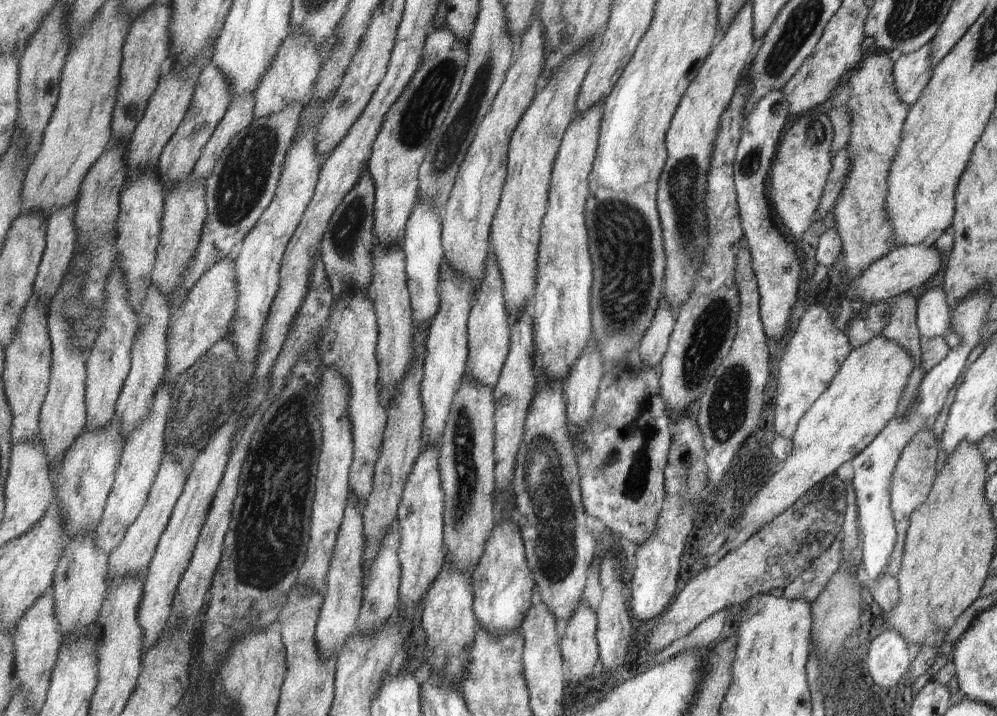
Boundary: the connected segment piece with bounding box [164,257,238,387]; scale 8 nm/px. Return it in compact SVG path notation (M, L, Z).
M235 257L223 259L221 262L218 262L217 265L211 267L210 270L195 283L195 286L186 296L184 303L177 310L173 311L172 317L170 318L170 326L167 331L168 365L166 375L164 376L164 384L167 387L171 387L180 374L189 370L203 354L228 334L229 326L236 317L236 310L238 309L238 284L236 278Z

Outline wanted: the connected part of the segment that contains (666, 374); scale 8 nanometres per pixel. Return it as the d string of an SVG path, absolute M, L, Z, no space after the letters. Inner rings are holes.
M744 78L744 83L736 87L731 101L731 108L727 108L727 116L723 116L723 132L719 132L719 144L715 144L715 160L711 161L711 196L707 197L707 216L711 216L711 252L707 252L707 264L703 264L698 275L694 294L684 307L677 312L677 320L670 338L670 347L659 366L660 387L663 400L669 410L669 416L687 414L689 404L701 400L704 392L714 376L714 372L721 365L723 359L730 352L737 336L737 320L740 310L739 292L735 284L736 255L745 236L741 227L741 218L738 216L737 190L733 181L734 155L737 154L738 140L743 129L742 108L746 103L750 85Z

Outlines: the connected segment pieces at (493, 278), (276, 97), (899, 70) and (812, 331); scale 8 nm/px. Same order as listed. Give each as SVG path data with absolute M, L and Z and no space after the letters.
M490 241L490 258L488 259L486 278L479 284L478 293L475 294L468 320L470 359L466 362L465 381L494 390L502 375L502 368L510 354L510 336L512 335L510 326L512 322L506 309L502 272L494 256L493 241Z
M291 28L290 35L280 47L274 64L255 92L256 107L254 115L256 116L256 120L277 115L290 105L305 102L317 83L320 70L322 69L322 61L323 56L321 56L315 43L308 36L299 35Z
M930 44L910 53L900 54L892 63L892 75L896 95L909 108L919 98L919 93L927 84L932 73Z
M809 305L802 314L793 335L779 358L775 386L775 434L789 439L793 436L798 420L809 410L814 400L824 391L852 349L843 331L833 326L834 312L821 305Z

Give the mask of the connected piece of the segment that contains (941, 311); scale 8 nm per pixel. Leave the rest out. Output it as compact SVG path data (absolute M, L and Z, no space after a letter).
M929 287L915 299L915 324L920 336L930 339L948 333L950 308L941 287Z

